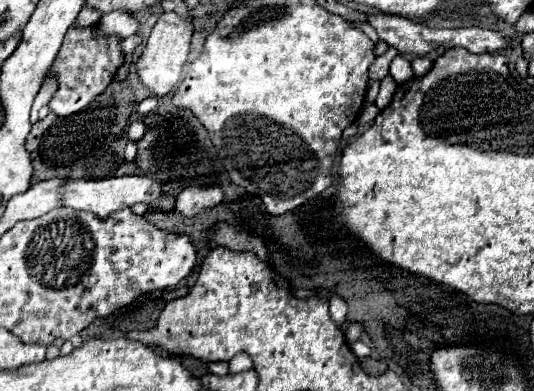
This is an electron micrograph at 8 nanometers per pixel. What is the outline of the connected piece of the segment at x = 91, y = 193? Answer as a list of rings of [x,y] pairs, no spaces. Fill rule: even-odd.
[[[124,174],[124,176],[112,176],[112,178],[100,178],[100,180],[68,180],[68,188],[64,194],[64,206],[86,210],[86,212],[92,212],[104,218],[110,212],[116,212],[124,206],[134,206],[138,202],[150,204],[160,194],[162,194],[162,182],[158,182],[150,174]]]

